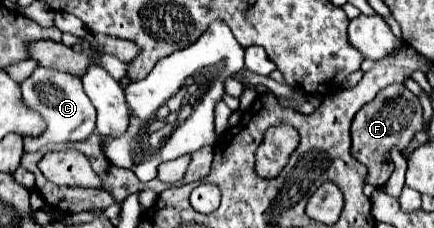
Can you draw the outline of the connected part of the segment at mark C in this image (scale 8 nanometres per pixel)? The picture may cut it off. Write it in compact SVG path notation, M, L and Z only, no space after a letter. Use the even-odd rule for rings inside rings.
M36 67L34 73L20 83L22 101L28 109L40 113L46 123L46 129L40 137L24 137L24 152L37 152L48 143L70 143L70 141L84 141L96 129L96 109L88 95L82 89L82 79L72 77L70 73L62 73L56 69Z

